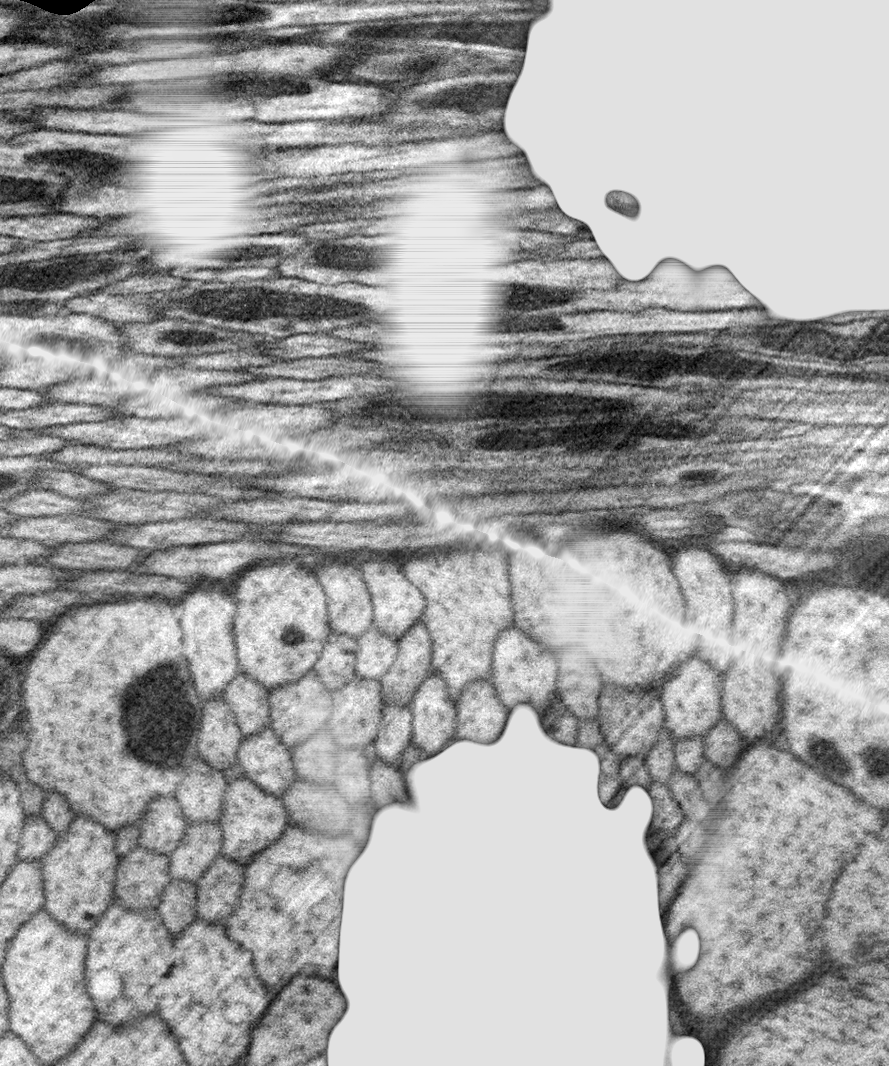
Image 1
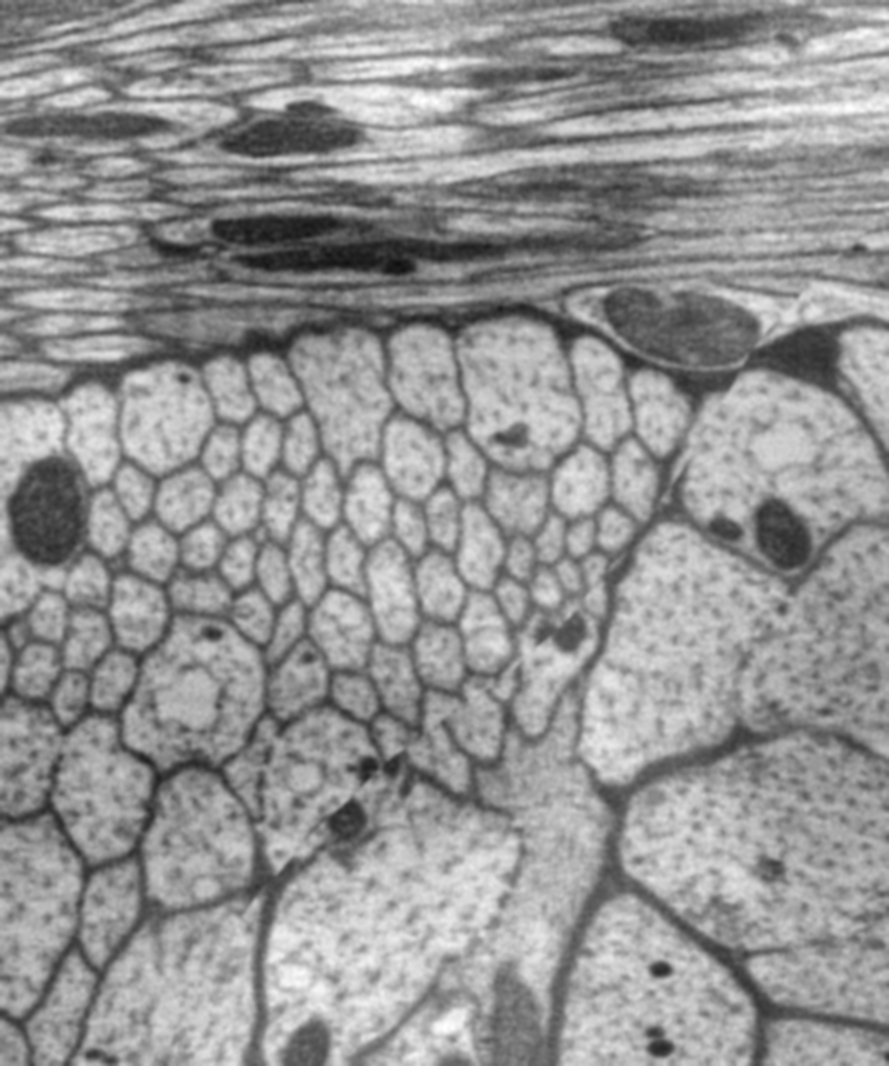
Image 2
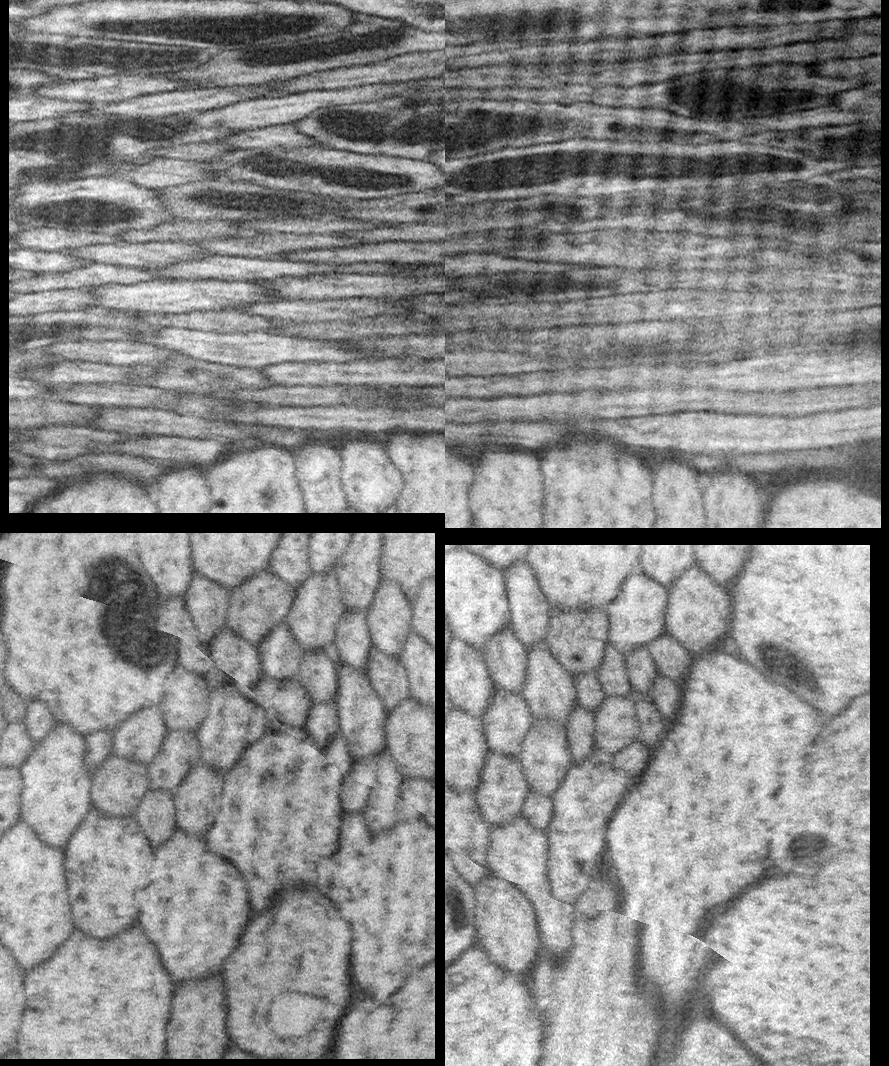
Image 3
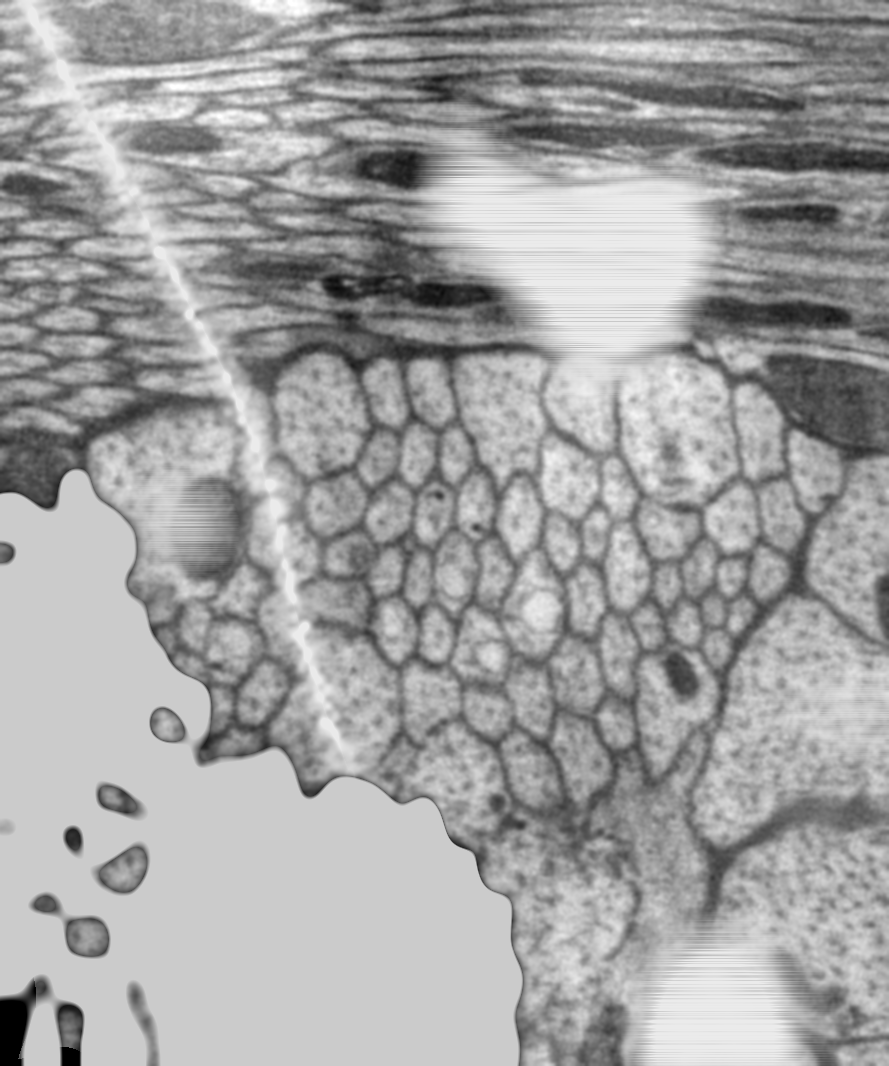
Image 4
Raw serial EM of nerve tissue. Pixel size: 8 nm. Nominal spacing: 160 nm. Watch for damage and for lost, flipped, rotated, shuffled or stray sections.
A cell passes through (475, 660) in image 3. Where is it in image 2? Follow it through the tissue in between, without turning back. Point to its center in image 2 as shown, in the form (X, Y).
(409, 521)

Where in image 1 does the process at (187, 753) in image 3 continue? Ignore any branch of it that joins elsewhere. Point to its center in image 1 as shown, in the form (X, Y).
(202, 844)

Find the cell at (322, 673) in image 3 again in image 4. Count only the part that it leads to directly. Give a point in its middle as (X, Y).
(386, 576)

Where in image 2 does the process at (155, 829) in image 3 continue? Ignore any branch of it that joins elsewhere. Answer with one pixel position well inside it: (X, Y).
(69, 699)

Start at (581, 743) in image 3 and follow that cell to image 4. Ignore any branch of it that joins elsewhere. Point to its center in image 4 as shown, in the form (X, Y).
(649, 623)

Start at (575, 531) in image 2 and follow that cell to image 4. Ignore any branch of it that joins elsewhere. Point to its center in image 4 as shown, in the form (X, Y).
(732, 575)

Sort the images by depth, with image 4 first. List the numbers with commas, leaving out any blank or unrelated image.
4, 2, 1, 3

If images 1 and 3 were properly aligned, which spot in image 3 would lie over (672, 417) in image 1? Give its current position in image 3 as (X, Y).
(643, 295)

